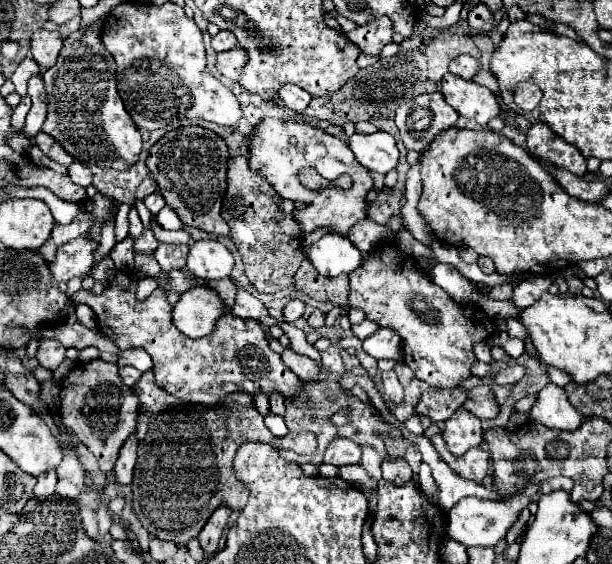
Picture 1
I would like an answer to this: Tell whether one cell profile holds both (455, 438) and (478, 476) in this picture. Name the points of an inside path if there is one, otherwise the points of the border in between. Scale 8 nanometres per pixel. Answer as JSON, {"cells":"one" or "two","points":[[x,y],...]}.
{"cells":"two","points":[[440,435],[445,445],[448,445],[448,450],[458,458],[464,456],[472,448],[480,447]]}

